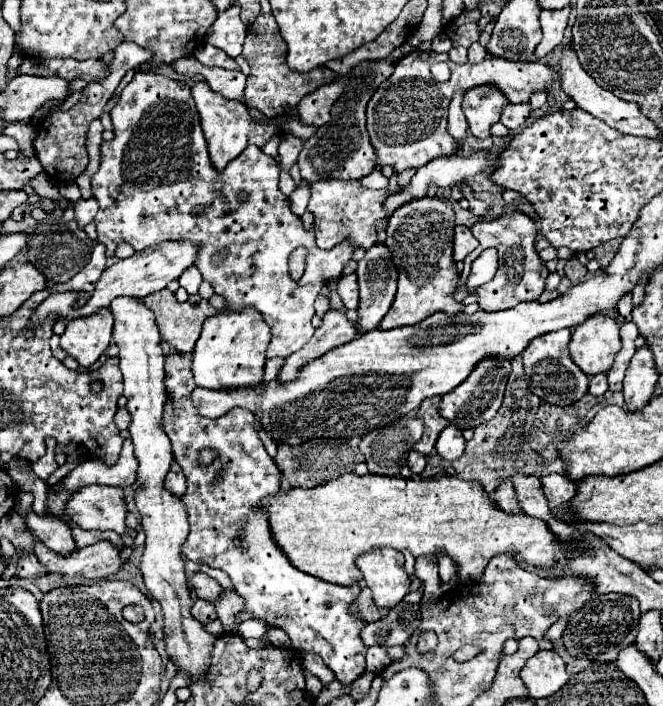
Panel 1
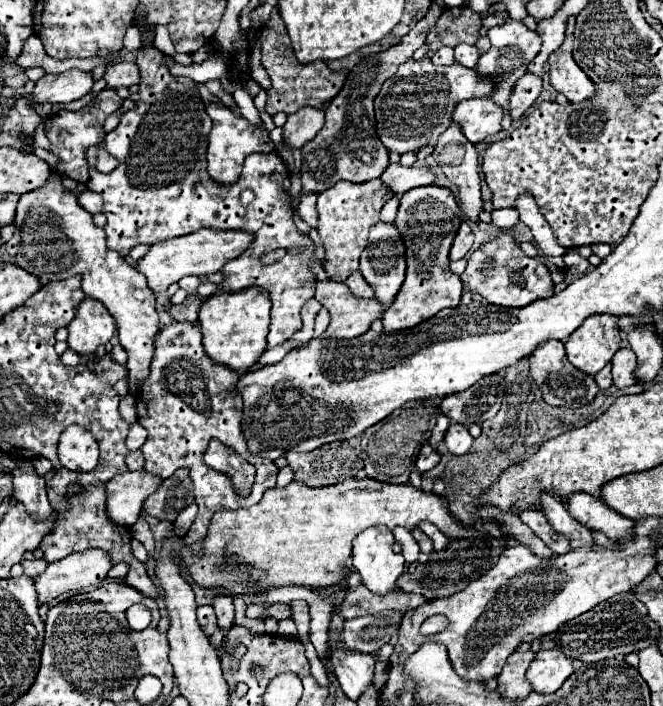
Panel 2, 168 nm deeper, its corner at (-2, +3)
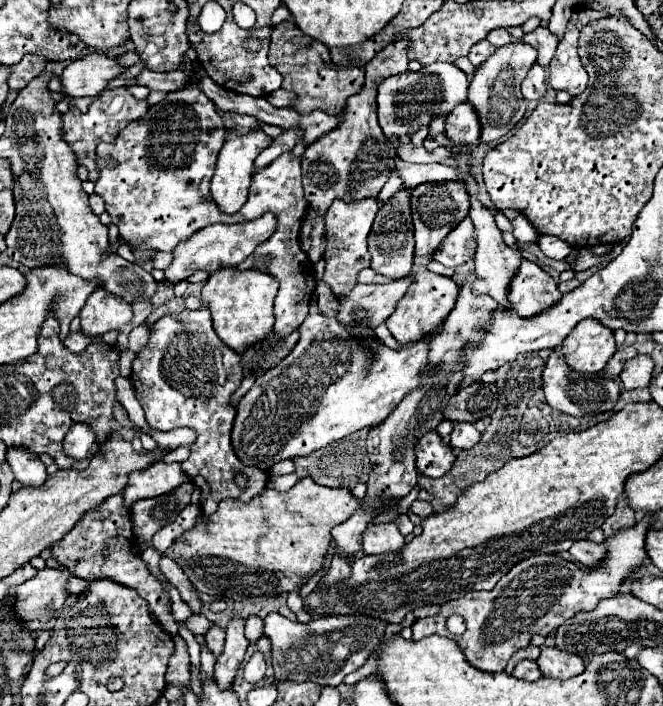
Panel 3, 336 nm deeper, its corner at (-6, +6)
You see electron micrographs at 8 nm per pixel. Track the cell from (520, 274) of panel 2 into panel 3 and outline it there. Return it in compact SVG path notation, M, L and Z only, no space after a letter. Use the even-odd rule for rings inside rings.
M523 260L519 274L511 282L509 300L521 318L533 318L561 300L555 280L537 264Z

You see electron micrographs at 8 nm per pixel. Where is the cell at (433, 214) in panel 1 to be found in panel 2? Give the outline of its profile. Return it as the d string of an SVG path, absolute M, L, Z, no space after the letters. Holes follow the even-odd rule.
M415 187L401 197L395 227L405 243L407 273L405 281L393 299L391 307L383 313L381 321L385 331L401 331L427 321L443 307L457 307L461 299L463 281L449 269L449 249L461 225L461 209L453 193L445 187Z

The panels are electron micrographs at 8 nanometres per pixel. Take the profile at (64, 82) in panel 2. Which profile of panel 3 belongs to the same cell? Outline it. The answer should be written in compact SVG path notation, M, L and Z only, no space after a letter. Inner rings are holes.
M103 52L87 54L79 60L73 60L61 74L63 90L67 96L97 96L107 88L107 82L123 74L127 68Z

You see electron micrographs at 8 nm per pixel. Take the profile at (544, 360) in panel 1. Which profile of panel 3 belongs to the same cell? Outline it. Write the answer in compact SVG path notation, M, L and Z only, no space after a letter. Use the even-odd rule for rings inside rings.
M553 350L549 360L545 362L545 370L543 370L543 390L547 396L547 404L563 414L569 416L595 416L607 410L613 410L615 402L621 396L619 384L609 378L605 372L597 372L597 374L579 374L567 368L565 358L561 354L561 350Z

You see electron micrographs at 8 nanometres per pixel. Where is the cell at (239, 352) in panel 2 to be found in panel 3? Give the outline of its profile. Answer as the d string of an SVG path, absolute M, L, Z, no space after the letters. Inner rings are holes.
M219 268L209 274L209 280L203 286L203 300L207 302L213 314L213 328L221 336L221 340L233 348L235 352L243 350L243 344L251 344L251 340L259 340L259 336L267 336L273 328L273 300L277 294L279 282L263 270L237 270Z

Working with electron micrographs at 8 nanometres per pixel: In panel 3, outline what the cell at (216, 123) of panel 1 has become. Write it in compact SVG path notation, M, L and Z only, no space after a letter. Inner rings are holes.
M235 130L227 132L227 140L219 152L217 158L217 168L211 180L211 198L215 204L225 212L225 214L235 214L241 210L241 206L247 202L247 190L251 184L253 176L253 162L259 156L261 150L265 150L271 144L271 138L259 130L259 132L249 132L249 134L237 134Z

